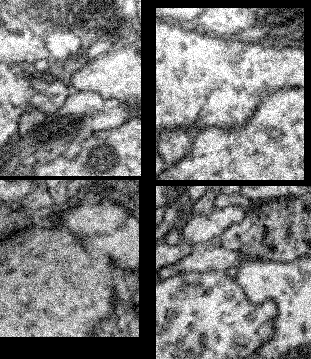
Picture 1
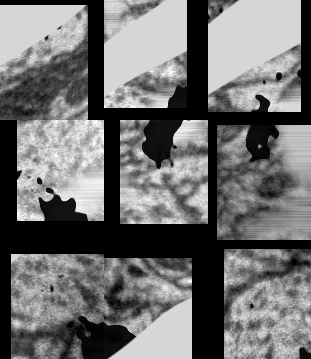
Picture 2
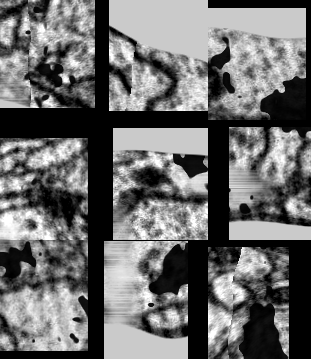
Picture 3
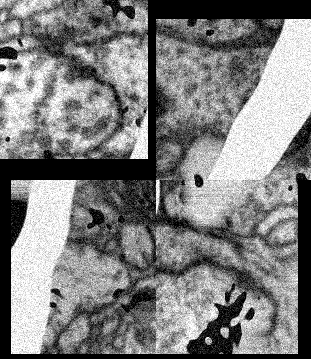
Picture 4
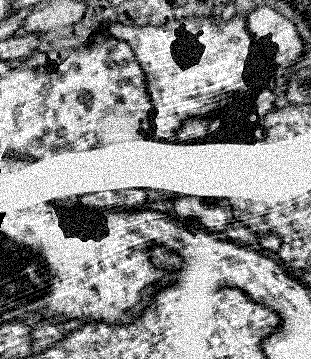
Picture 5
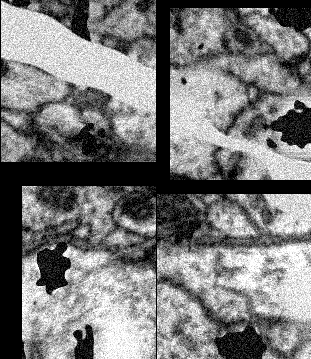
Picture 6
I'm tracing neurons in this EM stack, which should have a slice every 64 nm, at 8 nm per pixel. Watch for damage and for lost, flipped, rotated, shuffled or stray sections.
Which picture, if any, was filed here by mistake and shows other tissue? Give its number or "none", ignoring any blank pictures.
none

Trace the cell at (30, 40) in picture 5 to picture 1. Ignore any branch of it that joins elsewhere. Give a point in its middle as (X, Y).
(160, 256)

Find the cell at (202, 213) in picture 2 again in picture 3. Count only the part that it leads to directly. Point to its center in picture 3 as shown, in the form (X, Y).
(65, 326)

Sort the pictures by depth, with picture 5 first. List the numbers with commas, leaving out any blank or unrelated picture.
5, 3, 4, 1, 6, 2

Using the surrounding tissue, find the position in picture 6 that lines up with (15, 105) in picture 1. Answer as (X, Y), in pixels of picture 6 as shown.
(117, 112)

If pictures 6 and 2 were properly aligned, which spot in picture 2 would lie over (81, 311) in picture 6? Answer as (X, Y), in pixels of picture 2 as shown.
(63, 164)

